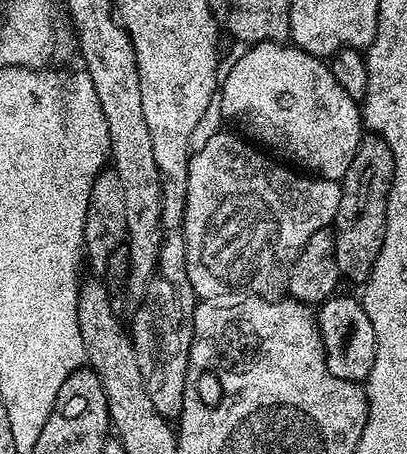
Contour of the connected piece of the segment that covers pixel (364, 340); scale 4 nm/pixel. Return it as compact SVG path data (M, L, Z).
M343 293L324 300L316 313L320 335L323 337L327 368L334 377L355 383L367 382L374 367L376 338L374 325L359 298L346 297Z

